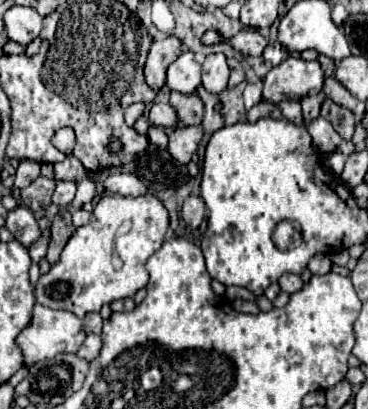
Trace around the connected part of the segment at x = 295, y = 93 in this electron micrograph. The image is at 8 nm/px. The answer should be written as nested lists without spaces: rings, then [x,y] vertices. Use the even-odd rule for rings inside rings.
[[[290,55],[286,61],[282,61],[278,67],[274,67],[264,77],[264,101],[280,103],[286,99],[302,99],[308,95],[310,89],[320,89],[320,63],[318,61],[304,61],[300,57]]]

